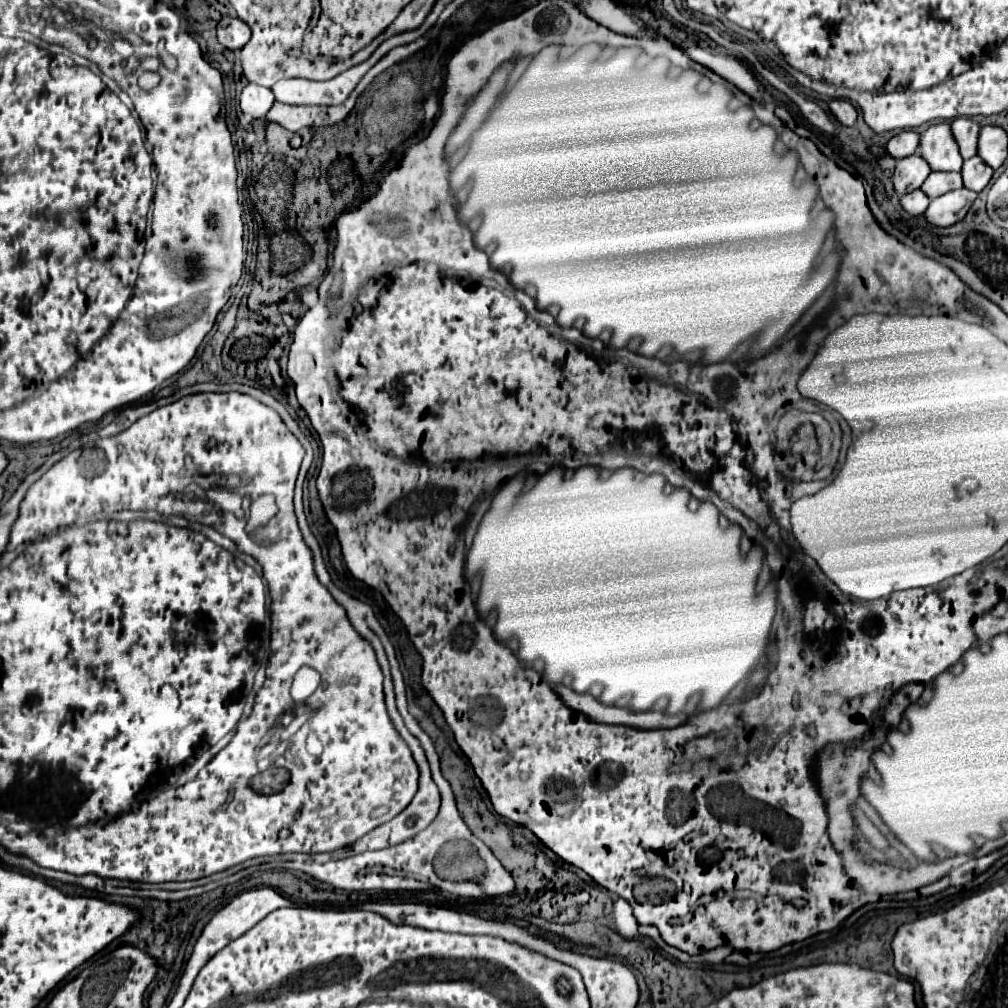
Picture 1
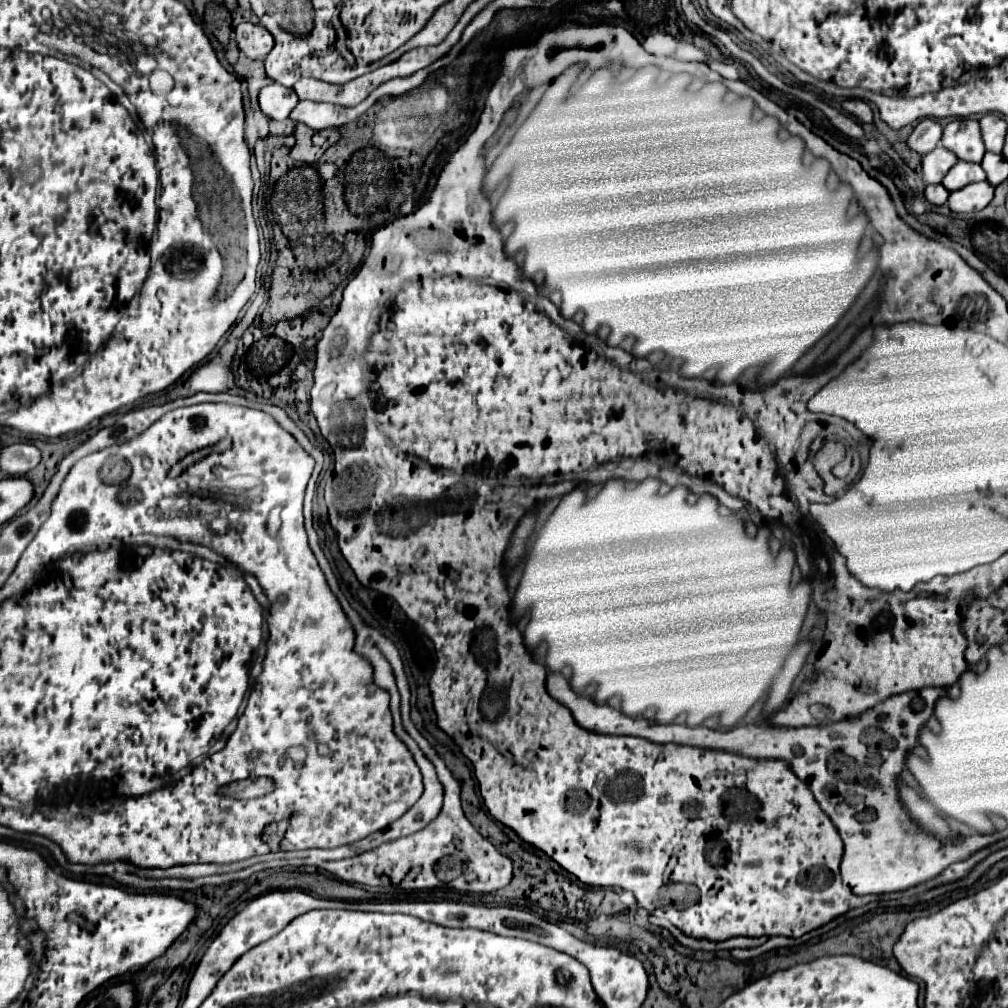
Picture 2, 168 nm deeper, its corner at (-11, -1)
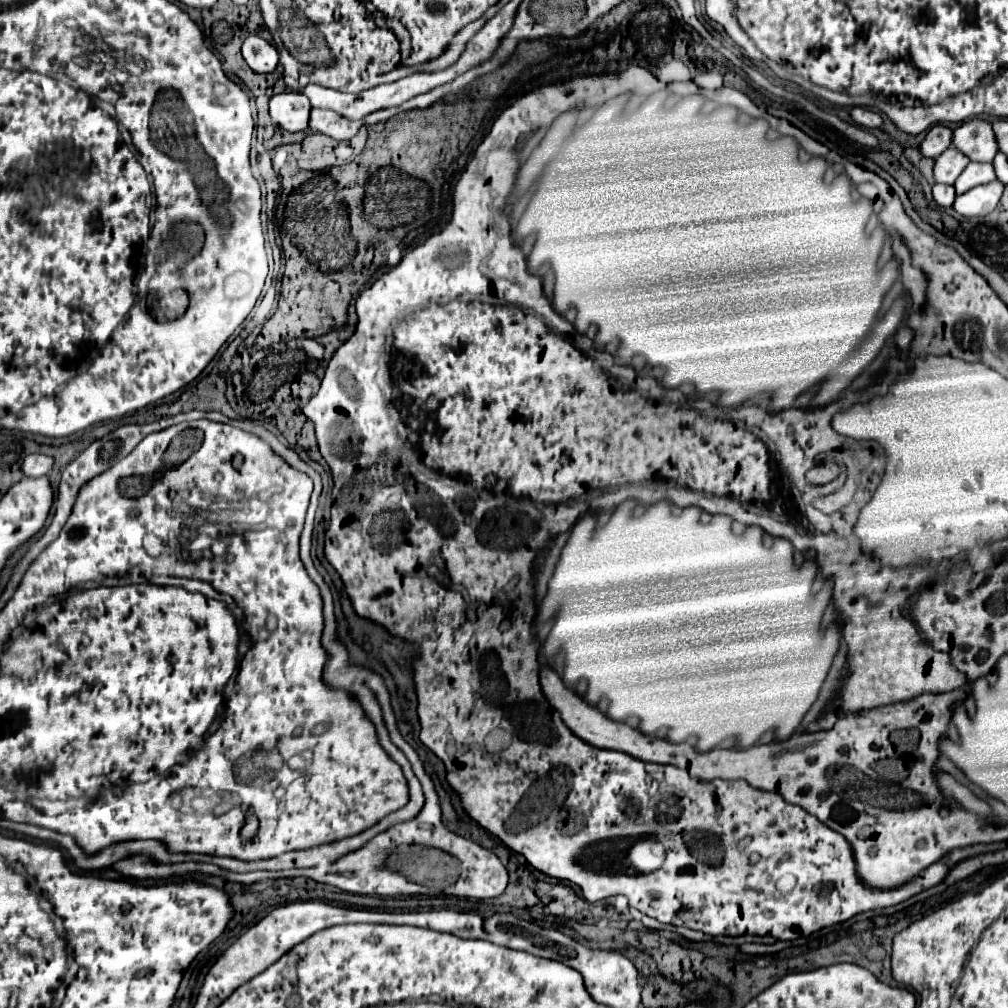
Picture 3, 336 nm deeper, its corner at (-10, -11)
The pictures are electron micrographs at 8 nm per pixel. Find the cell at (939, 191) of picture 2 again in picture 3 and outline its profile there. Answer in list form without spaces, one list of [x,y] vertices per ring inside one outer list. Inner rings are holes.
[[[936,183],[932,189],[932,195],[934,195],[934,201],[938,201],[938,205],[944,205],[944,207],[950,207],[956,199],[956,191],[952,185]]]

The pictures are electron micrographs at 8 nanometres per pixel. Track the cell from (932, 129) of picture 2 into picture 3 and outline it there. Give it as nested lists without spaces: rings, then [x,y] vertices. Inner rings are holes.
[[[938,123],[938,125],[934,125],[934,127],[928,131],[926,139],[924,139],[922,145],[920,145],[920,151],[922,151],[924,157],[938,157],[938,155],[942,155],[950,145],[952,145],[952,129]]]

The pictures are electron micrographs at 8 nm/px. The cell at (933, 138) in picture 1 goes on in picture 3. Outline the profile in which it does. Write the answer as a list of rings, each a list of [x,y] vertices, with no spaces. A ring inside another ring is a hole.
[[[970,119],[954,129],[954,147],[970,157],[970,161],[992,161],[998,153],[992,123],[986,119]]]

